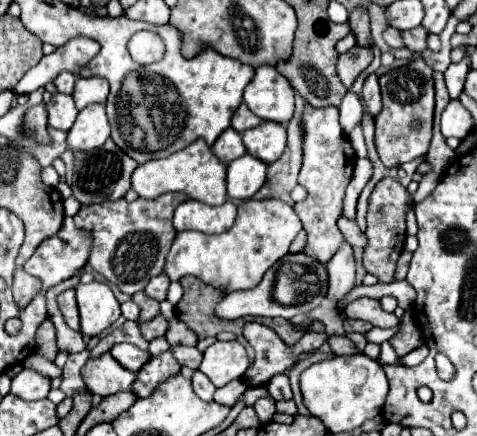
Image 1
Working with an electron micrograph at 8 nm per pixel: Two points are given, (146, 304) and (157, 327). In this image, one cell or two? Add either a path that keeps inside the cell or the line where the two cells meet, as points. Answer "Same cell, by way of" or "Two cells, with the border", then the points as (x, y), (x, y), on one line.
Two cells, with the border (139, 325), (142, 325), (144, 322), (149, 322), (150, 320), (153, 320), (156, 316), (158, 316), (158, 314), (160, 314)

